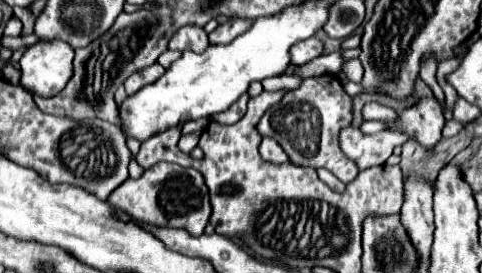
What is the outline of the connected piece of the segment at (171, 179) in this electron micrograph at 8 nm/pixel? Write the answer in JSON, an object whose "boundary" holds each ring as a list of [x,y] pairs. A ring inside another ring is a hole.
{"boundary":[[[157,163],[151,169],[143,171],[143,175],[135,181],[129,177],[109,195],[107,201],[139,223],[185,229],[193,237],[199,237],[203,233],[211,215],[209,193],[207,185],[203,183],[203,175],[199,175],[195,169],[185,169],[171,163]]]}

